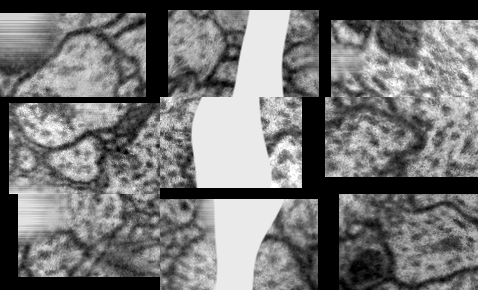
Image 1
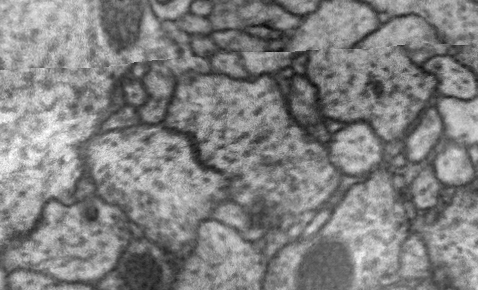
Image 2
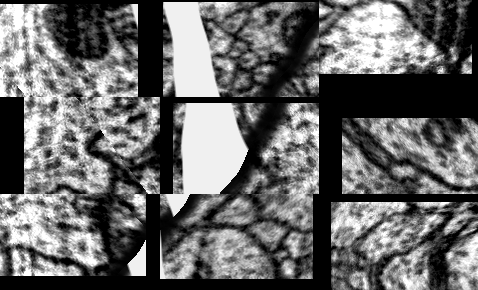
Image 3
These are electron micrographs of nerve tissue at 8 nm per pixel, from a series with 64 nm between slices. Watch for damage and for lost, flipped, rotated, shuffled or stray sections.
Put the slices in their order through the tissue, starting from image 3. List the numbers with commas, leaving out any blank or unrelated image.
3, 1, 2

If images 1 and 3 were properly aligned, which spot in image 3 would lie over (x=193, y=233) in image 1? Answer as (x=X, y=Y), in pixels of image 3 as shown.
(x=266, y=229)

